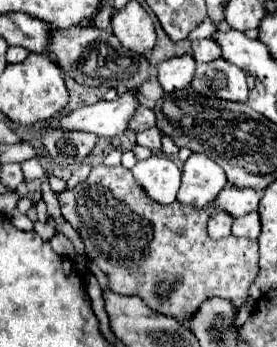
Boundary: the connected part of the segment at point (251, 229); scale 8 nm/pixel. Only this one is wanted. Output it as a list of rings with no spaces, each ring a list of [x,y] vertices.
[[[249,212],[245,216],[235,218],[233,222],[233,234],[247,236],[247,238],[259,238],[261,234],[261,220],[257,212]]]

